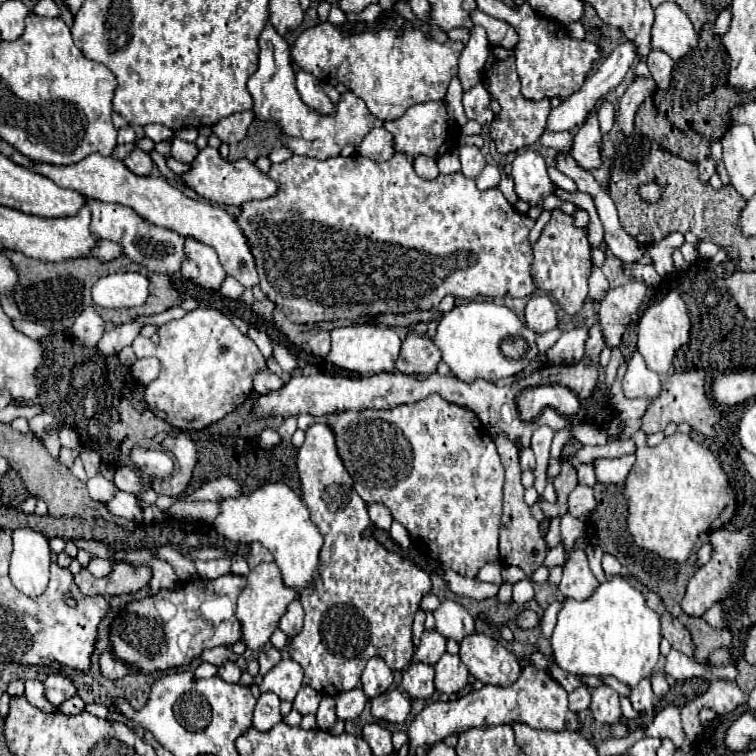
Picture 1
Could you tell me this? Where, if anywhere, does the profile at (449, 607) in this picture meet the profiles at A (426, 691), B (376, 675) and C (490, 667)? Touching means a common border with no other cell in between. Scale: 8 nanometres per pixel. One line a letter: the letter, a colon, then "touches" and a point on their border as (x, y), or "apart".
A: apart
B: apart
C: touches (466, 636)

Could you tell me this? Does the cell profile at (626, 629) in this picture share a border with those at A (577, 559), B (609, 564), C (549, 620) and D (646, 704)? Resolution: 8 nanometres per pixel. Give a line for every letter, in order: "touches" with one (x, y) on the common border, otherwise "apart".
A: touches (585, 598)
B: touches (614, 574)
C: touches (556, 620)
D: touches (640, 680)

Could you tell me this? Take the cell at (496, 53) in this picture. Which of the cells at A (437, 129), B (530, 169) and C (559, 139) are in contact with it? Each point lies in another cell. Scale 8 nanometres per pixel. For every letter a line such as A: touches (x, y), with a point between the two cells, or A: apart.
A: apart
B: touches (525, 148)
C: touches (540, 137)

